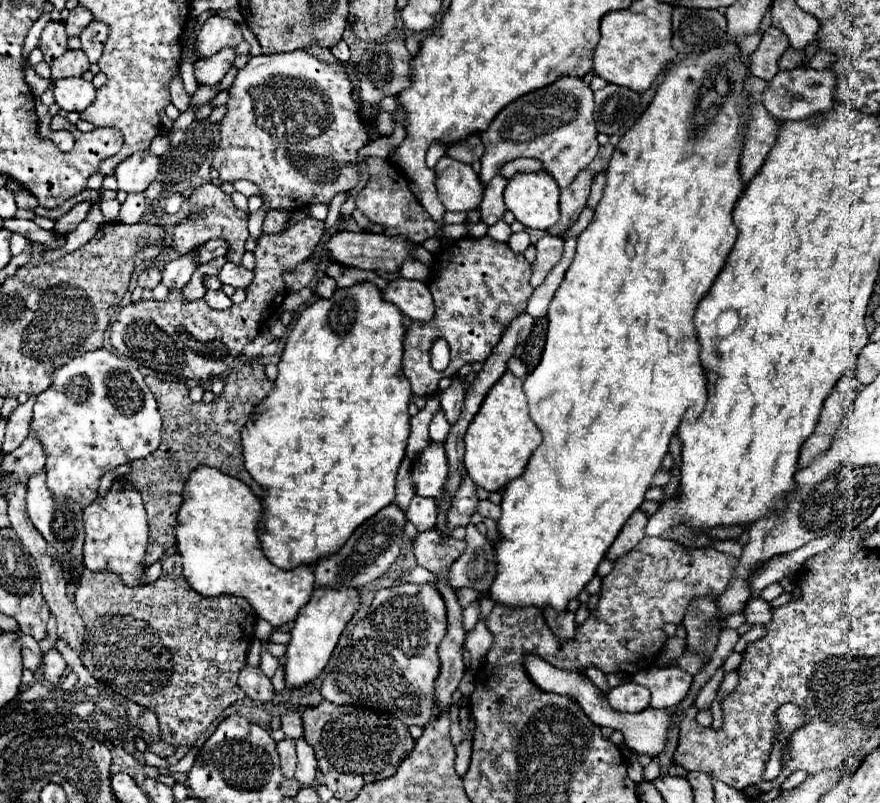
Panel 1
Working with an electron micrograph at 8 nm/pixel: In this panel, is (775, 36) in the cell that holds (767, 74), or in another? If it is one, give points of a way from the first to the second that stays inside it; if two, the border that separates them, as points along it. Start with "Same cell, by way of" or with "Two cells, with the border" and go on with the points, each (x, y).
Same cell, by way of (772, 56)

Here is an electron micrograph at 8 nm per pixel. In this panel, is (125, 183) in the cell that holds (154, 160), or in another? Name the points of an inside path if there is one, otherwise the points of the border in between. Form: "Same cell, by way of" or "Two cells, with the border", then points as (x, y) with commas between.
Same cell, by way of (139, 174)

